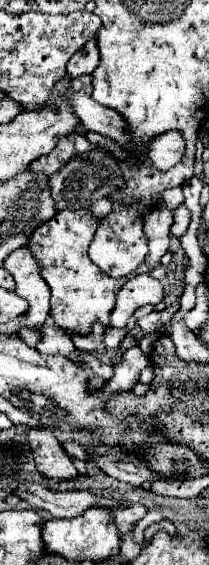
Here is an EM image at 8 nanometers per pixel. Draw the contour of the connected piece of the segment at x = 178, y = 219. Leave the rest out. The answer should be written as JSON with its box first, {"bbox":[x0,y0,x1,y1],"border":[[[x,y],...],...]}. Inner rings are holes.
{"bbox":[171,206,191,236],"border":[[[179,206],[175,212],[173,212],[173,226],[171,226],[171,234],[173,236],[183,236],[187,226],[191,222],[191,214],[189,210],[185,210],[185,206]]]}

